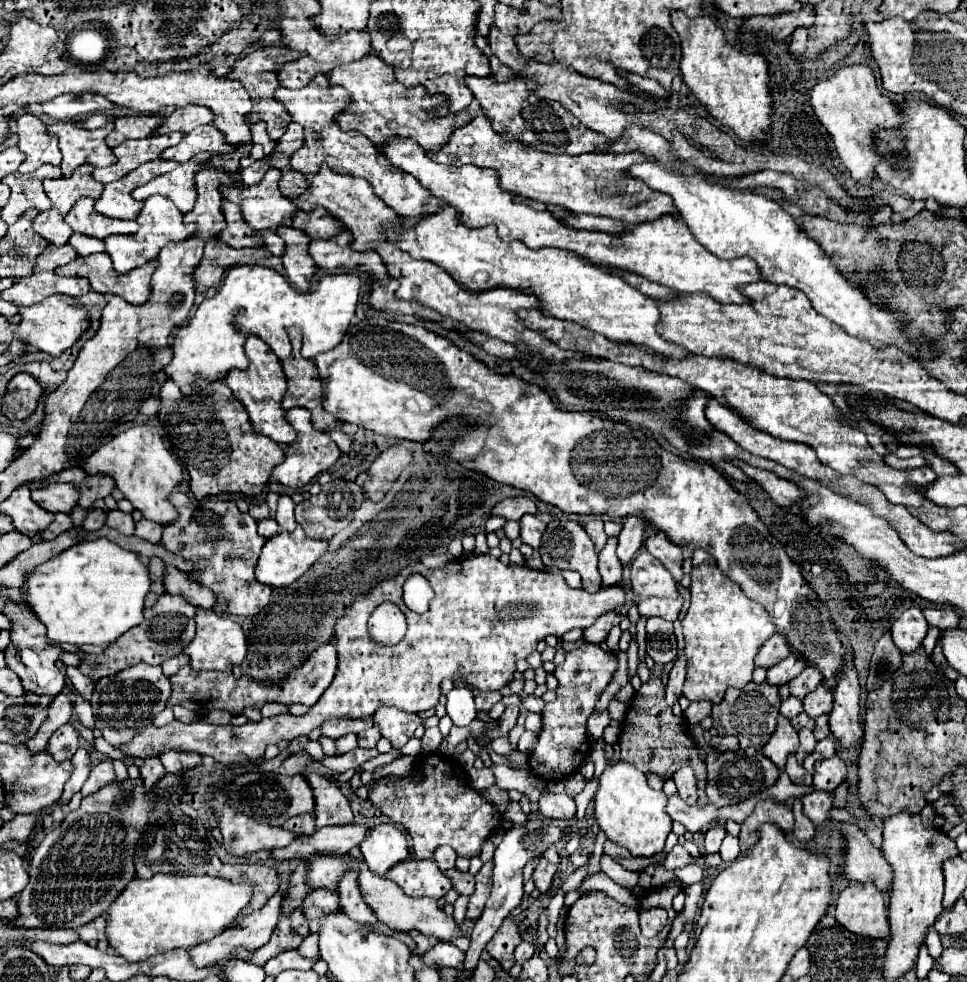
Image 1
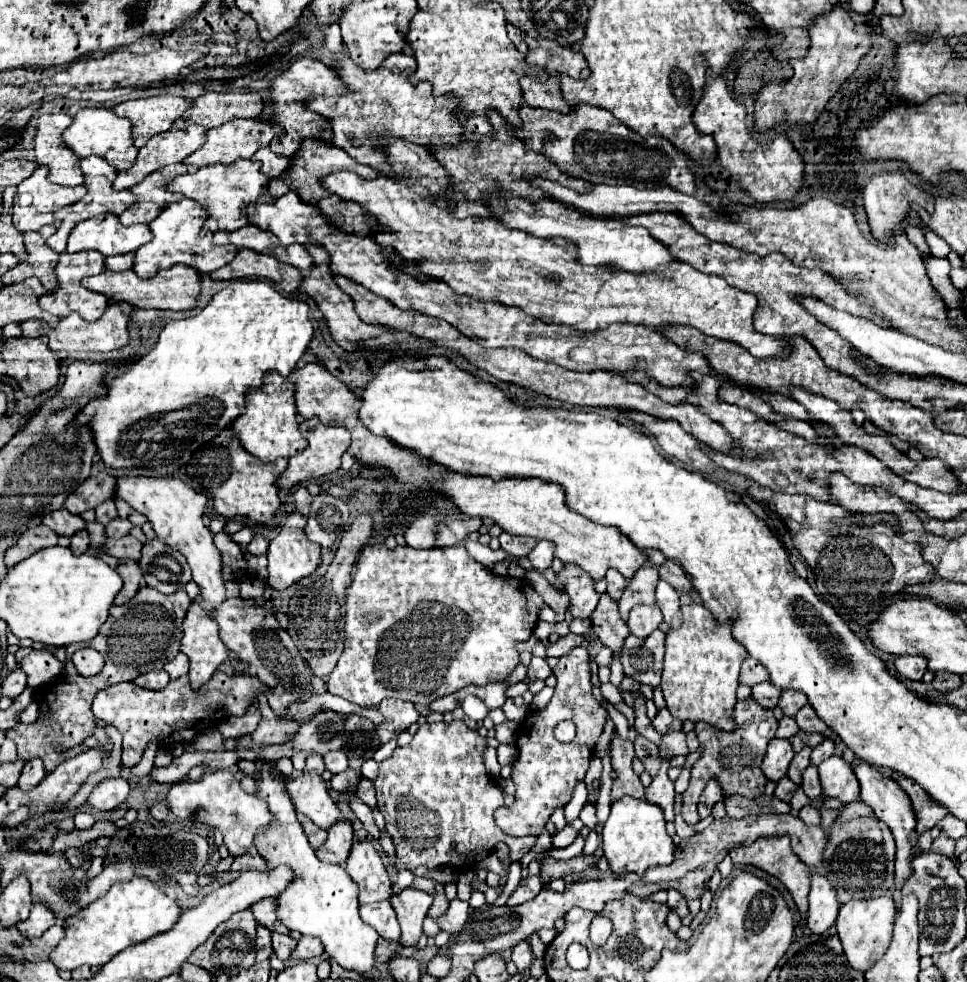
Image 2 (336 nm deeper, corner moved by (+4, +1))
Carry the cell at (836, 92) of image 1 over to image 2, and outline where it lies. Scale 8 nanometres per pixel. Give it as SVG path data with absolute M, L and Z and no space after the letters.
M901 170L881 172L879 176L873 176L863 188L863 202L865 202L865 210L867 210L871 232L873 232L873 236L877 240L883 240L883 242L887 242L889 236L893 234L895 226L905 220L911 202L917 202L925 210L933 210L933 196L929 192L921 190L919 186L913 186Z

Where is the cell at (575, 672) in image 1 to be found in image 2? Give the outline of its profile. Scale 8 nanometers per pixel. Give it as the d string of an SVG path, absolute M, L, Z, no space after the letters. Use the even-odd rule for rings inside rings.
M577 646L559 658L553 674L557 678L555 694L547 708L533 710L517 728L517 748L519 756L513 764L513 782L517 786L515 804L501 806L495 812L495 822L509 836L539 836L545 830L549 814L571 800L577 780L585 778L593 748L603 732L607 710L591 694L591 656L585 646ZM563 720L571 720L577 726L577 736L573 742L559 742L555 738L555 726Z

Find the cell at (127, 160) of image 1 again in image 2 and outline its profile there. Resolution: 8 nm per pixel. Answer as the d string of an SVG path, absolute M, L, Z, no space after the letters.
M189 126L187 130L167 130L159 136L153 136L143 148L139 148L135 164L125 170L117 172L115 190L125 190L137 182L141 182L147 174L167 166L181 162L185 156L193 154L205 142L205 128L203 126Z

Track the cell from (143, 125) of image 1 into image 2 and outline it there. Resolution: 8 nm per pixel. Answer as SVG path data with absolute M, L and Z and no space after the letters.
M151 96L127 100L113 106L117 116L127 116L133 128L133 142L141 148L151 136L165 132L191 106L193 100L179 96Z

